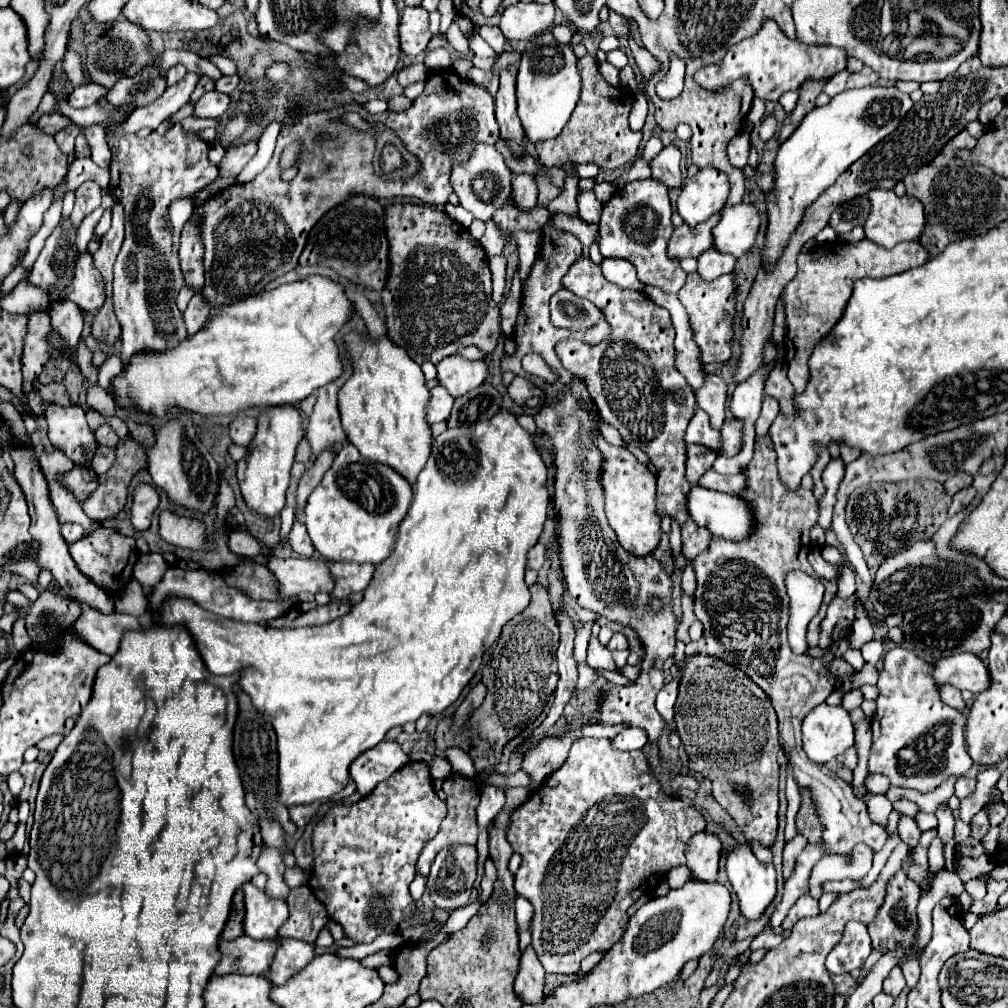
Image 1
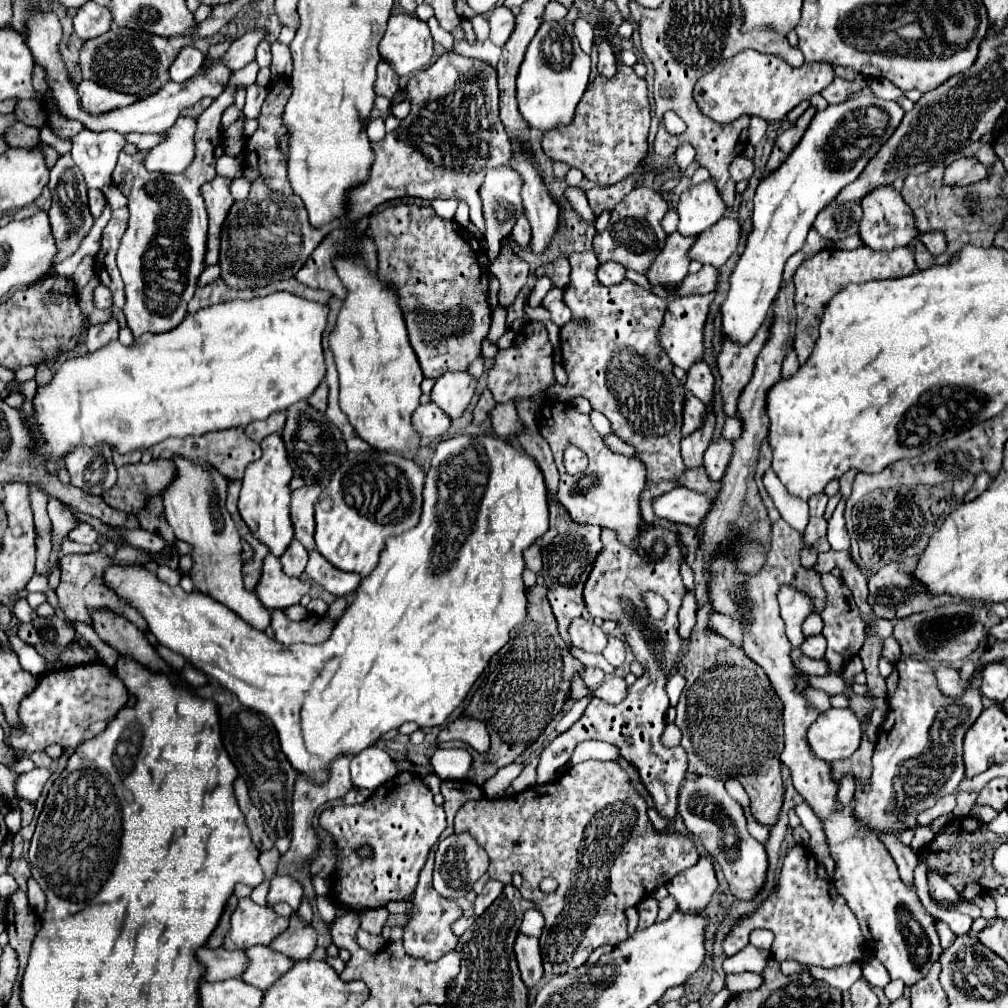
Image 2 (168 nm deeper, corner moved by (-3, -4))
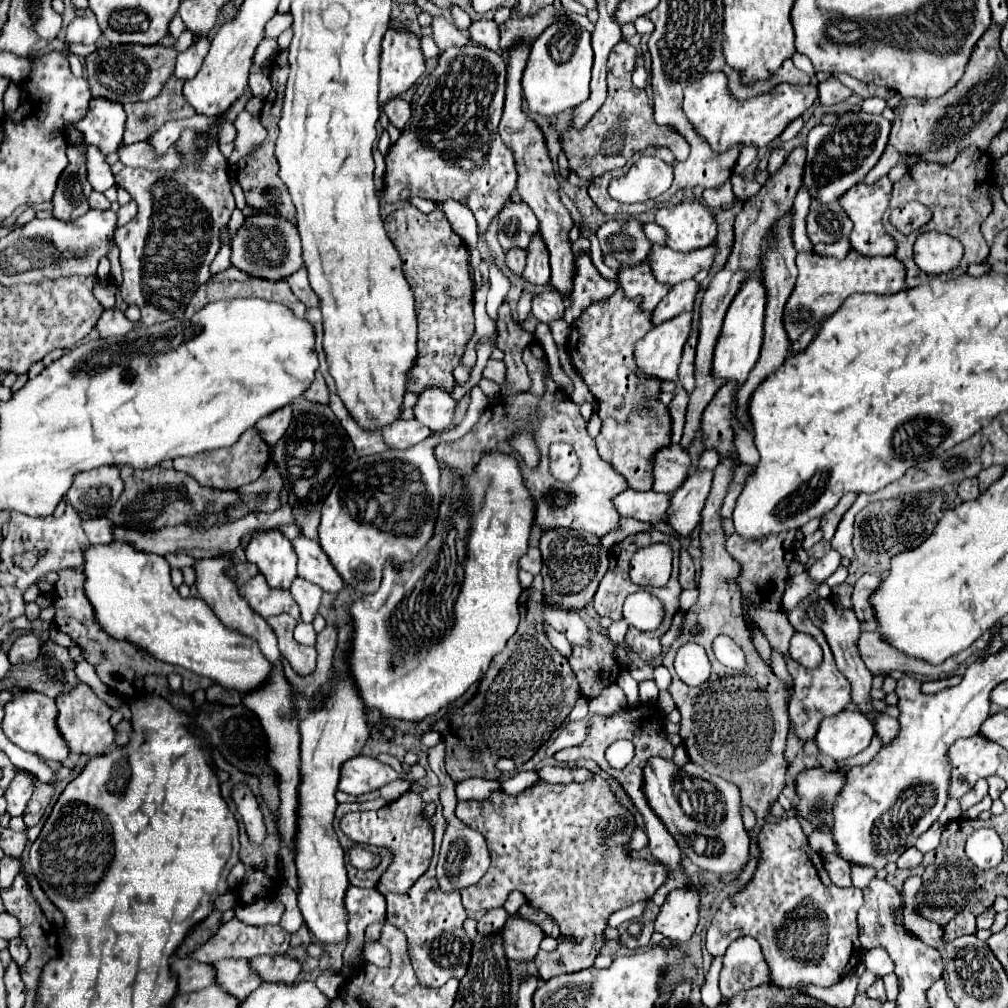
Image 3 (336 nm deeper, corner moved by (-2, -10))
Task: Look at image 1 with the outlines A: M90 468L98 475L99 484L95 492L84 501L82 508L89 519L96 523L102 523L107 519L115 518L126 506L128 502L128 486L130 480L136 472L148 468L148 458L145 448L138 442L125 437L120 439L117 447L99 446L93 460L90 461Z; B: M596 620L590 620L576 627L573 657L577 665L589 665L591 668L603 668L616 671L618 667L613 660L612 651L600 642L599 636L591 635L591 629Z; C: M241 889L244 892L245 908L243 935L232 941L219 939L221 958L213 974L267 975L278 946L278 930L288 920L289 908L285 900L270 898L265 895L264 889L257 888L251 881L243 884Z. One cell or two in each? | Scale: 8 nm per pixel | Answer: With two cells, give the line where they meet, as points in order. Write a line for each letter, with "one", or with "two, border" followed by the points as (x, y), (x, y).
A: two, border (116, 447), (113, 462), (105, 471), (98, 475)
B: two, border (591, 635), (588, 639), (586, 650), (587, 663)
C: two, border (243, 935), (245, 934), (249, 938), (258, 940), (273, 938), (276, 940)

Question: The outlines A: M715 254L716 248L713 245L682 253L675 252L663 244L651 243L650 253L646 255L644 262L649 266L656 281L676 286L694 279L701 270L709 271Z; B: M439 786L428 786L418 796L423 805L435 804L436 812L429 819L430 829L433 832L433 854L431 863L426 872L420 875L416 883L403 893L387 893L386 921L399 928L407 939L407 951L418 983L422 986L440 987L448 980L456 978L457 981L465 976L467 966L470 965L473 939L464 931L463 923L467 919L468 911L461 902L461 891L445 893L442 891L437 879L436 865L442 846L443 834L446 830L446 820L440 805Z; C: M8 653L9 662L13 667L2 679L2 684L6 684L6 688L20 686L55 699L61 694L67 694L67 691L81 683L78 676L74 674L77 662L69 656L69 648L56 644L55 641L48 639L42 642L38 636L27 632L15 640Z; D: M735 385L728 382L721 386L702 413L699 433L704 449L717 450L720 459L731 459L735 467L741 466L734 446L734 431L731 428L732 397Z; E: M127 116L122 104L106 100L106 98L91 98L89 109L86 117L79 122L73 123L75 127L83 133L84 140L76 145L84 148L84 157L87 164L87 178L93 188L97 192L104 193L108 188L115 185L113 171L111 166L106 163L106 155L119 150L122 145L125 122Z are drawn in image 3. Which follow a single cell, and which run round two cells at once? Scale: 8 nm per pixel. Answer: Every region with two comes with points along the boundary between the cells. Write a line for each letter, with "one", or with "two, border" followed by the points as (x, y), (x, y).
A: one
B: one
C: two, border (43, 642), (40, 653), (33, 661), (30, 663), (17, 663), (13, 666)
D: one
E: two, border (83, 140), (85, 143), (95, 145), (105, 155)

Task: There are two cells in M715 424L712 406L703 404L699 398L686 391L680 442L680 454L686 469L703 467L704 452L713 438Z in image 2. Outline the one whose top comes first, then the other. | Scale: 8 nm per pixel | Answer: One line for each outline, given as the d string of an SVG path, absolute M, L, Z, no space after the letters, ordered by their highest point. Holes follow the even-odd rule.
M686 391L686 400L684 400L683 427L681 429L682 437L689 436L692 432L698 432L706 419L706 404L703 404L699 398Z
M707 406L706 411L706 419L698 432L692 432L689 436L682 437L680 442L680 454L688 470L703 467L704 452L707 451L713 438L716 424L715 413L712 406Z

